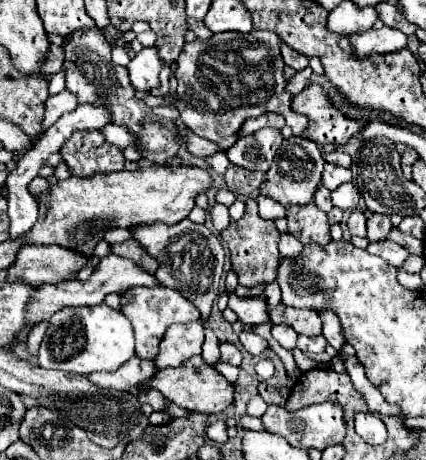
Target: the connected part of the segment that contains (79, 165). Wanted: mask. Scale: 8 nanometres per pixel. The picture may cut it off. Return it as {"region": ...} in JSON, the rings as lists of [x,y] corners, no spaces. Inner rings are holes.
{"region":[[[100,130],[72,132],[60,154],[76,178],[90,178],[94,174],[108,174],[124,168],[124,152],[106,142]]]}

